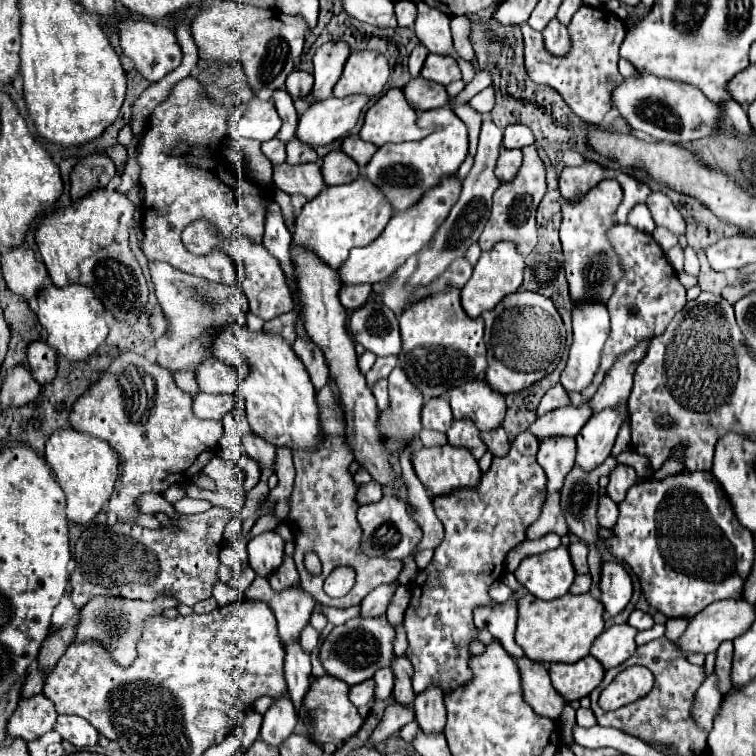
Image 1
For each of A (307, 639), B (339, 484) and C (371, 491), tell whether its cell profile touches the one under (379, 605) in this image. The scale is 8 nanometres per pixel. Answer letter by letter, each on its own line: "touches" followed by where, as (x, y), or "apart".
A: apart
B: touches (372, 590)
C: apart

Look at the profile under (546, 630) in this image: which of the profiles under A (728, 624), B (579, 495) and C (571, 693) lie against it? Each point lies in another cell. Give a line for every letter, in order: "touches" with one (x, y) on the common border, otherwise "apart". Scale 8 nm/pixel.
A: apart
B: touches (593, 595)
C: touches (568, 662)

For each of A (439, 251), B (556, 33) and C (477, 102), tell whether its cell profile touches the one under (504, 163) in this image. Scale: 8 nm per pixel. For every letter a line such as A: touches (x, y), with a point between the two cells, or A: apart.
A: touches (495, 165)
B: apart
C: apart

